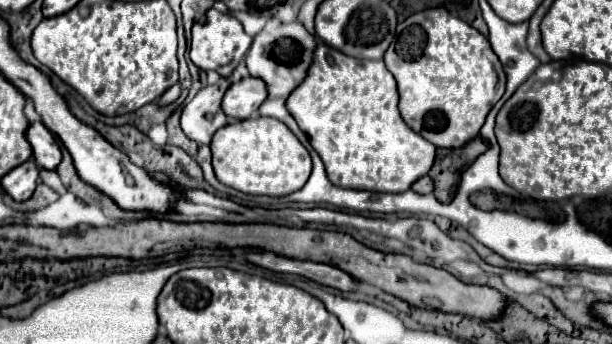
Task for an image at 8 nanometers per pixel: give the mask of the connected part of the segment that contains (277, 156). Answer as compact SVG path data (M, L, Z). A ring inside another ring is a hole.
M251 117L219 129L211 141L215 177L241 193L249 195L289 195L303 187L311 173L309 151L291 133L291 129L273 117Z

